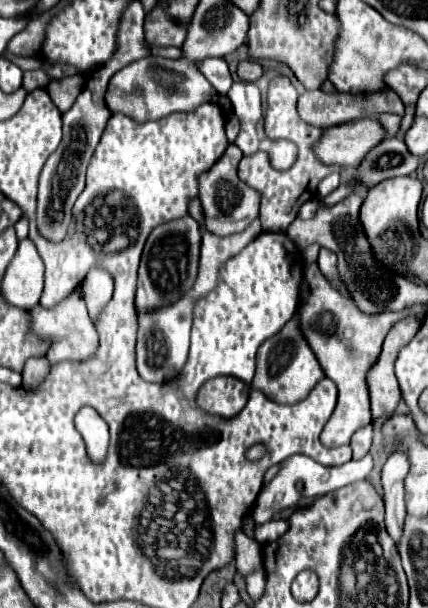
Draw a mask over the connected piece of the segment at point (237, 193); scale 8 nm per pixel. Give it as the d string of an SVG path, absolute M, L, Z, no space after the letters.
M229 145L223 157L203 175L199 175L199 199L205 213L205 229L217 235L233 235L241 233L247 225L251 225L259 217L261 195L251 189L237 177L237 165L243 153L237 145Z

